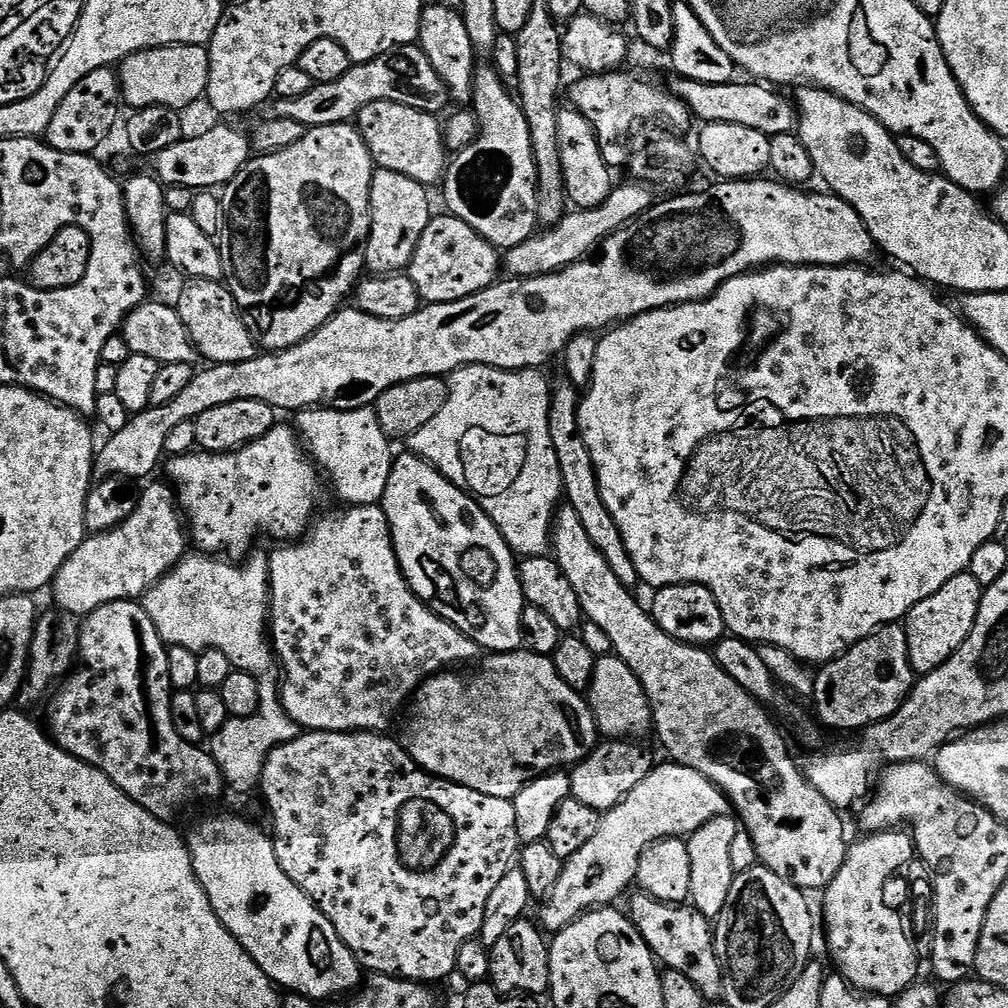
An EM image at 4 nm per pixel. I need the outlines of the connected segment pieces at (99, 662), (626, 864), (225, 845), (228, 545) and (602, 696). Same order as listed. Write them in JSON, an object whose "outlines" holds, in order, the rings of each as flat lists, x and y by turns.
{"outlines":[[[135,600,110,602,106,606,89,612,87,616,83,617,79,629,80,646,78,649,78,660,80,665,59,685,59,688,61,687,60,693,52,700,51,739,64,752,70,753,74,758,86,762,91,768,96,768,102,774,109,776,114,782,114,786,118,786,122,789,131,800,138,802,147,812,154,814,157,820,163,820,165,822,175,821,174,818,179,812,184,812,187,808,192,808,195,804,202,803,203,800,218,799,223,792,226,792,226,783,211,751,180,740,178,732,175,729,174,718,171,717,171,700,174,693,174,687,171,682,170,670,167,666,168,648,163,638,158,634,158,630,154,630,154,622,150,622,150,618,146,614,144,607]],[[675,762,667,763,657,763,653,766,650,774,646,774,646,778,642,778,642,782,638,782,638,786,634,786,634,790,630,790,630,794,626,794,623,802,603,813,594,838,590,838,590,842,586,842,586,846,582,846,582,850,578,850,578,854,574,854,569,860,564,861,564,869,558,882,554,882,554,886,546,893,546,899,543,901,545,904,540,908,538,924,545,933,561,932,563,928,570,926,585,912,615,905,617,903,615,900,628,887,633,887,639,860,650,845,659,840,687,838,717,816,729,815,730,805,721,788,714,786,696,770,690,770]],[[212,816,209,820,204,820,192,832,192,837,187,837,189,858,192,860,192,869,198,878,198,882,202,886,202,890,206,894,206,898,210,902,210,906,214,910,214,914,222,922,222,926,226,926,226,930,240,945,246,950,246,954,250,954,250,958,254,958,254,962,262,971,269,976,272,983,277,989,283,990,285,993,303,996,305,1000,319,1002,319,1000,332,1000,335,996,340,996,343,992,351,993,353,990,361,987,360,975,362,969,358,961,354,958,354,954,342,942,342,938,338,938,338,934,334,930,334,926,329,920,317,910,312,899,308,897,298,886,294,886,294,882,290,882,290,878,286,878,286,874,282,870,282,866,278,866,276,861,276,851,272,849,272,840,269,833,263,832,260,828,255,828,248,820,243,820,240,816]],[[291,427,288,428,271,428,261,440,255,440,253,444,236,452,196,450,187,456,174,456,167,461,167,479,186,517,191,543,195,547,197,544,201,553,226,554,229,561,240,562,253,551,252,543,260,535,280,540,276,542,295,542,308,531,317,515,316,503,320,500,322,476,315,463,306,455,297,433]],[[609,654,601,656,594,666,594,678,592,687,586,693,592,717,596,719,596,731,601,737,609,740,627,740,629,738,640,738,653,731,652,707,648,705,648,695,644,693,642,682,622,662,619,656]]]}

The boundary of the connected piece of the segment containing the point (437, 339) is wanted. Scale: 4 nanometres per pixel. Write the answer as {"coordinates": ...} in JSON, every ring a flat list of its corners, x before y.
{"coordinates":[[770,178,716,182,709,192,694,192,662,204,653,203,639,220,608,237,599,255,587,262,566,266,561,272,531,276,525,280,500,278,486,290,458,302,425,303,417,312,410,314,410,318,401,320,374,318,355,306,341,307,314,335,293,348,257,354,246,362,201,367,190,386,186,386,174,402,166,402,166,406,149,406,145,412,135,413,123,430,111,433,101,448,99,445,94,456,95,475,100,478,123,476,125,480,139,482,159,466,160,459,162,464,166,456,166,438,170,438,174,426,194,422,206,414,206,410,226,406,226,402,257,400,277,410,285,408,289,414,306,408,358,410,375,405,376,399,386,394,390,386,398,386,414,378,447,377,471,364,505,368,511,372,519,368,543,369,551,356,559,357,564,347,578,335,599,333,650,310,704,300,713,296,730,278,744,272,777,264,813,268,867,265,877,247,860,215,839,196,811,196,804,191,808,190,785,186]]}

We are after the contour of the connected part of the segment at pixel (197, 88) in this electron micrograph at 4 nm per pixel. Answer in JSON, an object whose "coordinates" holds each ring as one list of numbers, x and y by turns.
{"coordinates":[[198,45,148,48,130,54,118,65,120,94,129,109,158,106,185,110,208,91,208,50]]}

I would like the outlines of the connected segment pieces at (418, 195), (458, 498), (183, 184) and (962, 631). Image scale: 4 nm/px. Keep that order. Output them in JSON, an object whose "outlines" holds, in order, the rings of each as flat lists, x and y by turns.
{"outlines":[[[385,168,373,171,370,190,372,229,364,246,364,262,369,273,400,274,407,269,422,238,422,230,426,230,434,215,428,192,425,185,414,182,414,178,406,178,406,174]],[[403,455,393,459,382,507,406,582,431,612,437,612,446,622,462,630,462,634,470,637,482,650,492,654,517,651,524,644,522,614,526,601,520,585,518,560,512,548,484,513,480,501,468,495,460,485,449,482,420,456]],[[220,123,224,124,206,129,201,136,189,135,174,142,174,146,166,146,166,150,154,153,150,157,150,164,156,179,165,186,173,184,176,188,192,188,191,190,220,190,227,186,248,165,254,149,247,131,239,132,228,125,231,123]],[[966,571,950,578,950,582,946,582,937,593,930,594,930,598,918,602,918,606,908,611,902,627,906,634,913,673,923,674,938,670,938,666,945,664,959,650,962,642,966,642,978,618,981,595,980,583]]]}

